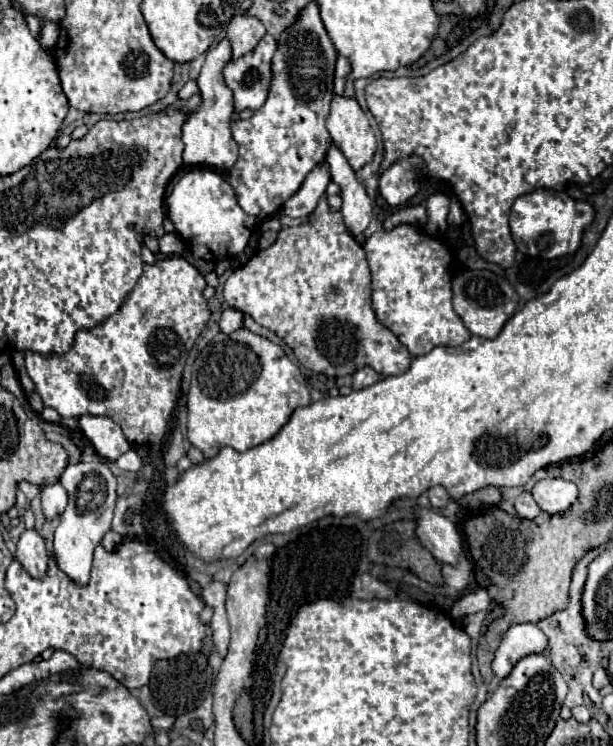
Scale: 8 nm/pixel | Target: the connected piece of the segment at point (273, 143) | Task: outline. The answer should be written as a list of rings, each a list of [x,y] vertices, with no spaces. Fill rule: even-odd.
[[[311,2],[297,18],[297,24],[287,28],[277,42],[277,52],[273,56],[273,66],[271,66],[273,82],[271,82],[267,102],[259,110],[255,110],[249,120],[231,122],[233,140],[239,146],[239,160],[229,170],[229,184],[233,186],[237,194],[239,206],[247,214],[257,216],[257,218],[275,214],[301,188],[305,174],[309,174],[313,166],[319,166],[325,160],[327,148],[331,144],[329,132],[325,128],[325,120],[329,118],[329,106],[333,98],[335,60],[337,60],[337,52],[319,18],[317,4]]]

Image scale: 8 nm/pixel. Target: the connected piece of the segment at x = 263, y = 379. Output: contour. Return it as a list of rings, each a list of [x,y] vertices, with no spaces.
[[[239,328],[231,334],[219,332],[195,360],[191,388],[187,394],[187,410],[189,410],[187,438],[193,446],[197,446],[205,454],[205,458],[215,456],[223,446],[231,446],[237,452],[245,452],[273,438],[279,432],[279,428],[289,420],[293,410],[307,404],[309,404],[309,388],[299,368],[285,356],[279,344],[247,328]]]

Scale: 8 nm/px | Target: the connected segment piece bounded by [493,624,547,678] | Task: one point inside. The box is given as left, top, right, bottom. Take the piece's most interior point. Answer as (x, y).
(521, 639)

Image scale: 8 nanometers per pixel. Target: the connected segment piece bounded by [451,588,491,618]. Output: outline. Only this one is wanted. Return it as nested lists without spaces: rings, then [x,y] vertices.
[[[481,588],[481,590],[477,590],[477,592],[471,592],[471,594],[463,596],[463,598],[453,606],[451,614],[453,614],[455,618],[461,618],[461,616],[465,616],[465,614],[473,614],[473,612],[487,610],[489,604],[491,604],[491,598],[489,598],[487,590]]]

